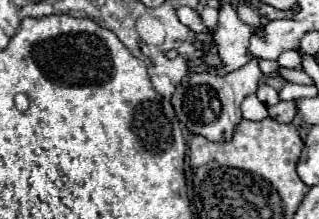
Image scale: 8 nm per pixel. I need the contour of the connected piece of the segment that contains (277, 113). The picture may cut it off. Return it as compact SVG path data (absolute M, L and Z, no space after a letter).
M282 101L274 107L268 107L268 115L280 123L292 123L296 117L296 101Z

